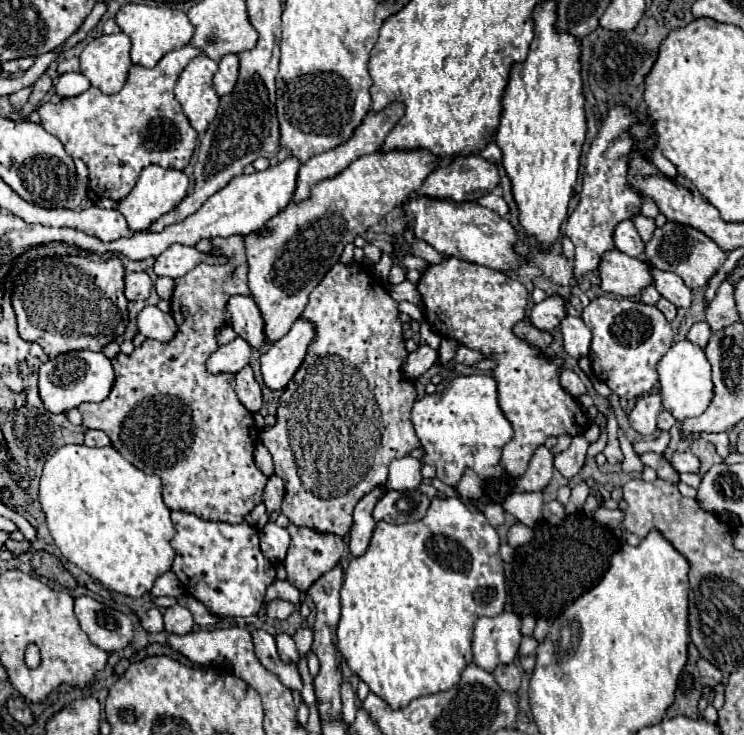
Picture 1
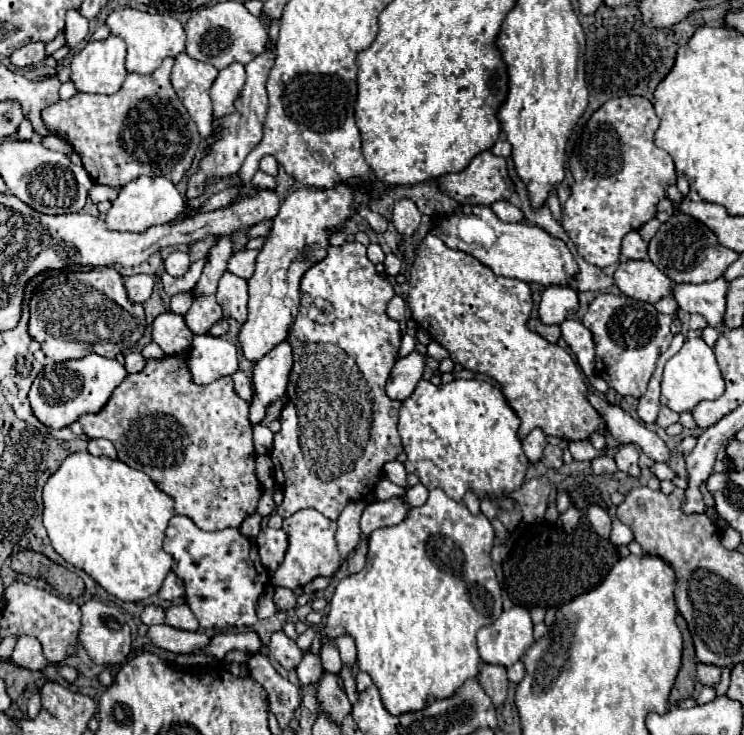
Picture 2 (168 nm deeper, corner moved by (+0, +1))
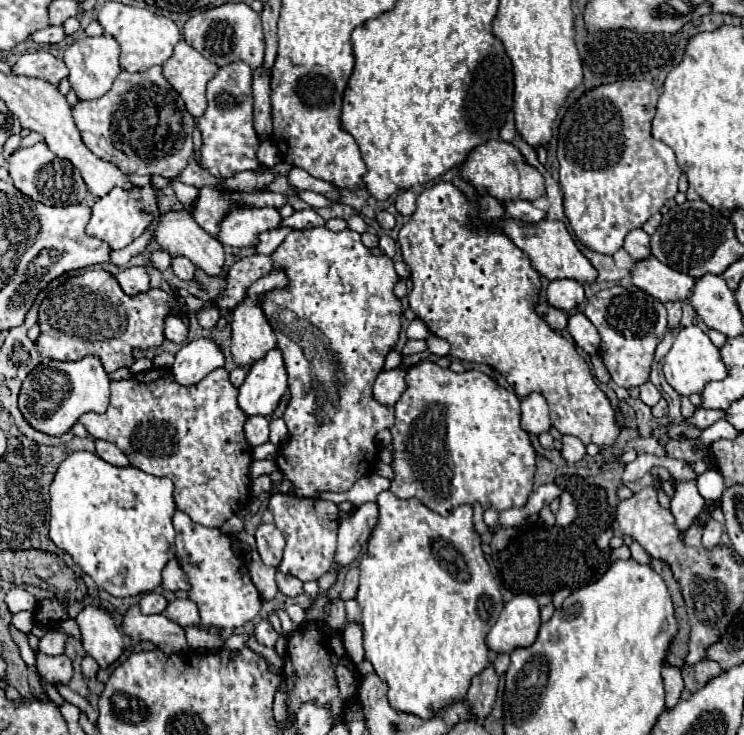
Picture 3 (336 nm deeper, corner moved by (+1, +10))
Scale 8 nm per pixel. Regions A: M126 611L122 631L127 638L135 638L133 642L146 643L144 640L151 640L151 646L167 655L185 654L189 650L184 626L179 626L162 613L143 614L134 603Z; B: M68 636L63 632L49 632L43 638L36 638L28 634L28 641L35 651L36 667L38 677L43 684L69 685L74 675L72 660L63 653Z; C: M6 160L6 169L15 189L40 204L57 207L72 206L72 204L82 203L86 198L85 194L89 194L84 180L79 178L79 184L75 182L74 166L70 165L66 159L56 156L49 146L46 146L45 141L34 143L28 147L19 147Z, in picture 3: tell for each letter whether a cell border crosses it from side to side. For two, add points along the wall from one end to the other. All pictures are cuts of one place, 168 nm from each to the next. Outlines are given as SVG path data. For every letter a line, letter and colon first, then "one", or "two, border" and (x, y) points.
A: one
B: two, border (40, 639), (37, 642), (37, 649), (40, 652), (47, 655), (62, 653)
C: one

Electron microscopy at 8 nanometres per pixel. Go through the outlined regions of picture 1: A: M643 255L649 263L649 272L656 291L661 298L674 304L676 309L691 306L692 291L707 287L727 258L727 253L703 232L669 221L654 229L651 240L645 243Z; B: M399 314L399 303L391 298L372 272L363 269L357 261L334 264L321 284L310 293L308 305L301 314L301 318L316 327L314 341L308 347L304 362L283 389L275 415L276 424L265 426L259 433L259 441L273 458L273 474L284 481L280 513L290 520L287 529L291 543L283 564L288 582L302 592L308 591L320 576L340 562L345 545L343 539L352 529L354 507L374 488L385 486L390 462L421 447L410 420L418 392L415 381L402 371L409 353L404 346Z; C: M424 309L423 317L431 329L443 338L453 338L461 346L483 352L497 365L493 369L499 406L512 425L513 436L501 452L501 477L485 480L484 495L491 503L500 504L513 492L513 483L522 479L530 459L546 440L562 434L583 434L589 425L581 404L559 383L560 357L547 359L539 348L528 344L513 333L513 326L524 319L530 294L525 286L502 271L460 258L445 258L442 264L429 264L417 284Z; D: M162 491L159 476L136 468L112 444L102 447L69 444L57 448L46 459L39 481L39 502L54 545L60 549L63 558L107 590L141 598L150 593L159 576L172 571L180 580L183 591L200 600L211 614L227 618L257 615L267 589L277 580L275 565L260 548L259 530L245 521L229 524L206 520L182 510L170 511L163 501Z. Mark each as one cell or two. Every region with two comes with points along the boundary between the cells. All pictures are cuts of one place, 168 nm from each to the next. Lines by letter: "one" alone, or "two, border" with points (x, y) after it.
A: two, border (649, 265), (673, 271), (691, 291)
B: two, border (290, 523), (310, 527), (323, 534), (335, 534), (342, 539)
C: one
D: two, border (171, 511), (170, 518), (175, 529), (175, 534), (169, 542), (174, 550), (171, 570)

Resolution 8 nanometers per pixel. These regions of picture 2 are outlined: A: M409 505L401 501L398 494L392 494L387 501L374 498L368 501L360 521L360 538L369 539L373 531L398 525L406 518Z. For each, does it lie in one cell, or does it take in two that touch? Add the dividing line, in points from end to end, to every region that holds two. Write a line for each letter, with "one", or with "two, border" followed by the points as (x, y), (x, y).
A: one

